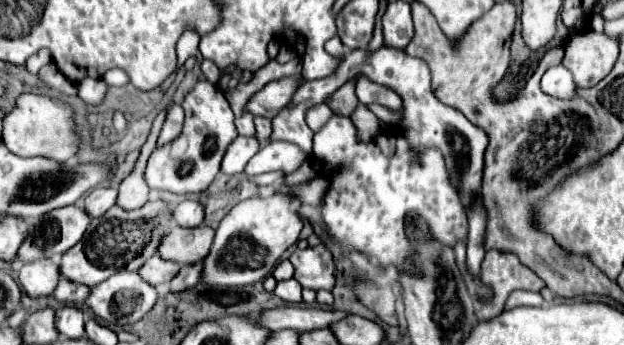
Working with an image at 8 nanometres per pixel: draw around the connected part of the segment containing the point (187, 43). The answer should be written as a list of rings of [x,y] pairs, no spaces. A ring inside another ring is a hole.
[[[188,27],[182,37],[180,37],[180,43],[178,43],[178,57],[180,57],[180,65],[184,65],[184,61],[192,55],[196,55],[198,51],[198,41],[200,41],[200,35]]]

